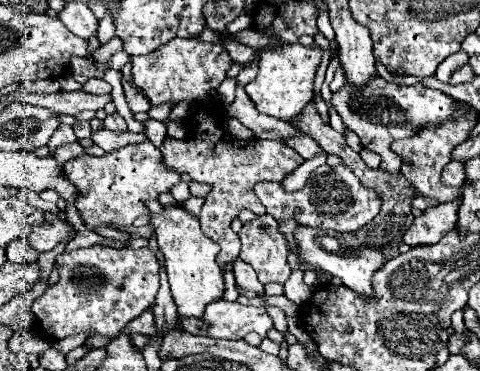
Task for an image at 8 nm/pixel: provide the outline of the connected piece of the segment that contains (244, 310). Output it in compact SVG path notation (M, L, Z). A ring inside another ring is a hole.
M219 299L207 305L201 319L183 319L181 327L193 335L207 335L215 339L243 339L247 333L259 333L265 337L273 327L273 321L263 307ZM203 323L207 325L205 331Z

